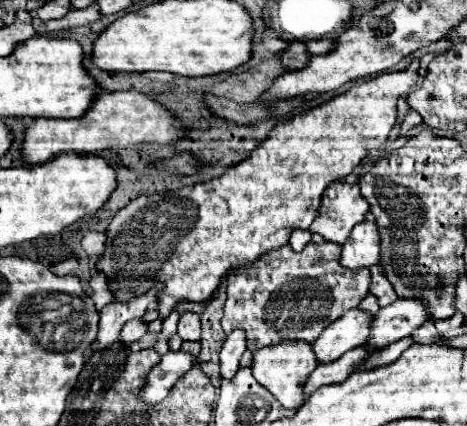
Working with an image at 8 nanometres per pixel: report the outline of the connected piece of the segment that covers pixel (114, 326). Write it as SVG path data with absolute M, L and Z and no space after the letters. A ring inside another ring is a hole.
M156 283L154 289L148 293L130 299L128 303L108 303L100 309L100 323L98 323L98 337L92 343L92 351L108 349L112 343L118 341L118 335L126 321L140 319L148 309L156 307L156 293L162 289L162 283Z

